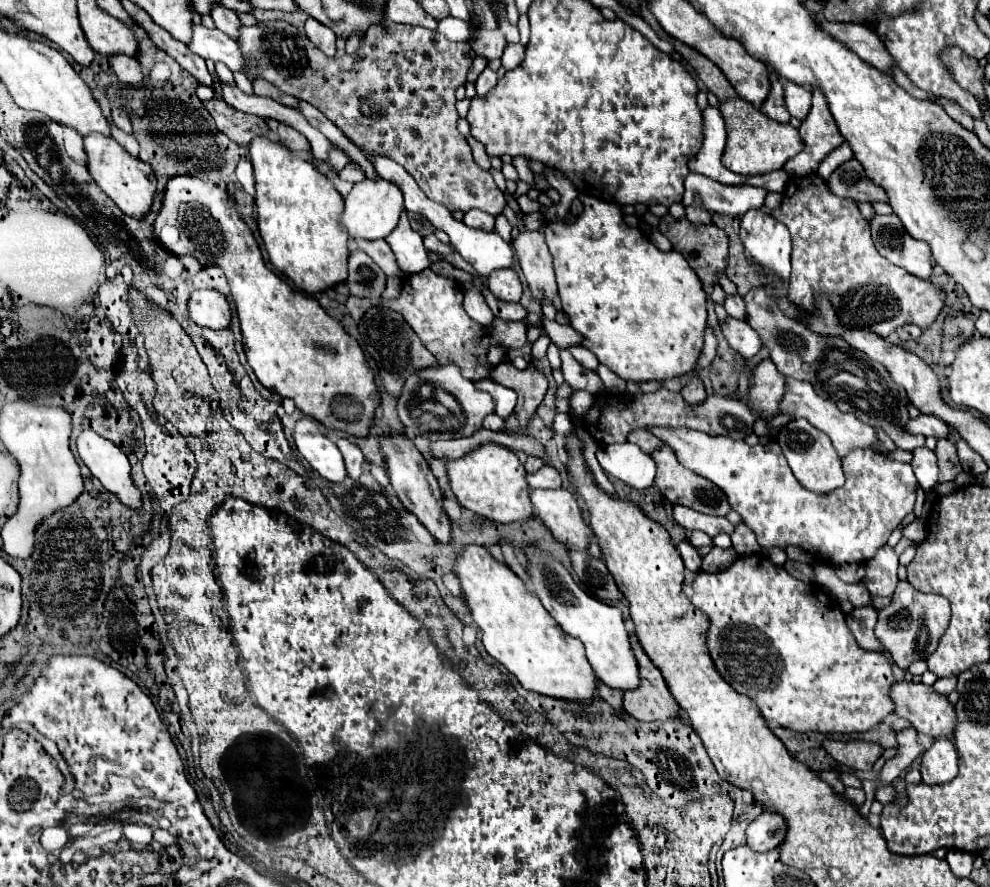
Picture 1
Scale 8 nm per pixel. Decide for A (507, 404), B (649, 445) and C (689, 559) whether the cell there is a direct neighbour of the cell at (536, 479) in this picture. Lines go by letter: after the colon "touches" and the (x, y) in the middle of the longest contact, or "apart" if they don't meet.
A: apart
B: apart
C: apart

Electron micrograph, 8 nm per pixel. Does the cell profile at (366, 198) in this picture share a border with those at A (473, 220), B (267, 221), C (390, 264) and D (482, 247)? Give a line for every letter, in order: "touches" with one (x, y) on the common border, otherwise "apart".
A: apart
B: touches (343, 224)
C: touches (368, 239)
D: touches (399, 188)

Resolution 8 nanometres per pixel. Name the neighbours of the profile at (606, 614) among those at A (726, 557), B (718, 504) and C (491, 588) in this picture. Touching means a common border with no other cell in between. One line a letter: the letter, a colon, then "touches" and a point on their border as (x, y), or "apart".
A: apart
B: apart
C: touches (564, 630)

